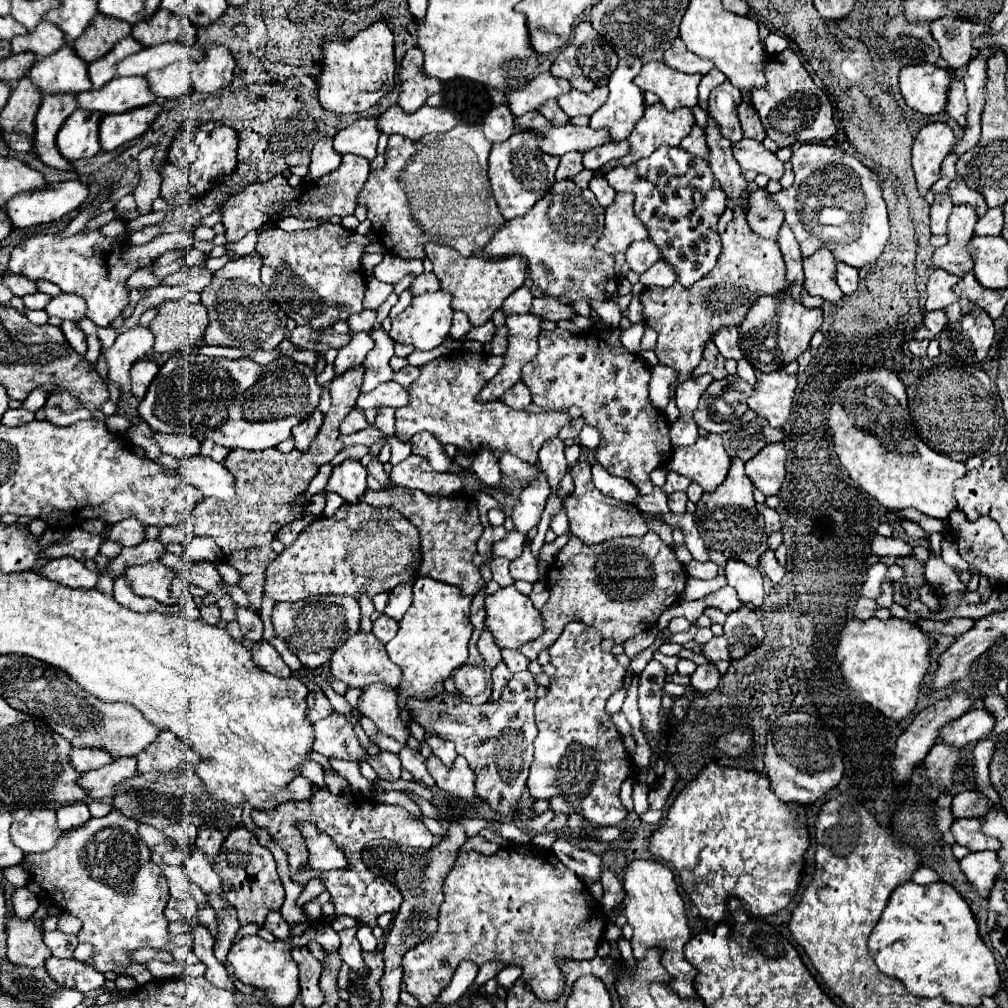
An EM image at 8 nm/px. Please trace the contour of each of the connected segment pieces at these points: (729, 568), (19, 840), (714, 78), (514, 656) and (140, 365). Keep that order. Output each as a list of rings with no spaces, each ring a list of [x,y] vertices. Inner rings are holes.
[[[728,560],[724,572],[726,572],[728,586],[732,586],[738,592],[738,598],[744,604],[750,604],[754,608],[762,606],[764,576],[758,566],[740,564],[740,560]]]
[[[20,808],[12,812],[12,820],[12,842],[26,854],[48,852],[62,834],[56,824],[56,812],[50,808]]]
[[[713,68],[708,74],[702,77],[698,86],[699,98],[708,100],[711,91],[726,80],[725,75],[718,69]]]
[[[502,650],[502,662],[512,668],[512,672],[520,672],[528,668],[528,660],[518,650]]]
[[[140,360],[132,366],[130,370],[130,380],[132,380],[132,392],[136,398],[142,398],[144,392],[148,390],[152,378],[158,372],[158,364],[152,360]]]

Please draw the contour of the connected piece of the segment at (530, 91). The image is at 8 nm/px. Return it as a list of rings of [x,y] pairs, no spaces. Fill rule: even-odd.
[[[550,72],[534,76],[524,88],[508,94],[508,108],[512,116],[522,116],[530,110],[538,110],[540,104],[548,98],[558,98],[564,92],[570,92],[572,86],[568,80],[552,76]]]

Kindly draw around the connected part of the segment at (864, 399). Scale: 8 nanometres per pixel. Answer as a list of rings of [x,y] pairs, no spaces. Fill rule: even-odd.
[[[878,368],[878,370],[858,372],[852,378],[840,380],[838,388],[834,390],[834,402],[830,404],[828,424],[832,430],[832,440],[840,464],[846,468],[848,476],[854,482],[858,482],[860,488],[864,488],[884,508],[888,510],[916,508],[918,512],[940,520],[948,518],[948,514],[958,508],[954,498],[954,480],[964,476],[968,468],[962,462],[954,462],[942,454],[936,454],[920,440],[908,412],[906,388],[894,372]]]

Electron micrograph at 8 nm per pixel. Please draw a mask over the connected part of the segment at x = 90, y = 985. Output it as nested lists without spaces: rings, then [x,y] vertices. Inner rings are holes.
[[[52,956],[50,960],[46,960],[46,970],[52,980],[56,980],[56,984],[64,988],[74,988],[82,994],[92,992],[104,984],[104,974],[78,960],[60,960]]]

